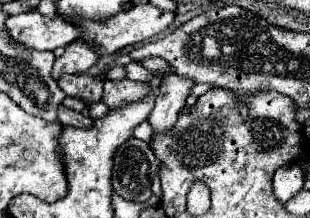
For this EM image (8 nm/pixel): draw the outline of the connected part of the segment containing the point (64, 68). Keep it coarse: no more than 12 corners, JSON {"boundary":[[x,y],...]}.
{"boundary":[[85,39],[65,47],[55,59],[53,77],[83,73],[99,59]]}

